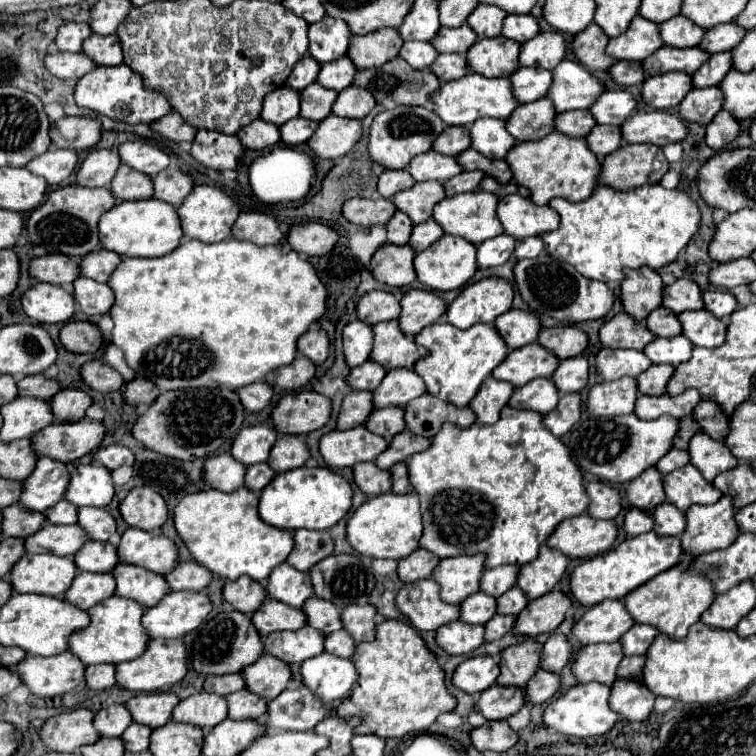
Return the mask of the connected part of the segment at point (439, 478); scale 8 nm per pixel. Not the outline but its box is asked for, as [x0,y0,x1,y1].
[409,407,589,569]

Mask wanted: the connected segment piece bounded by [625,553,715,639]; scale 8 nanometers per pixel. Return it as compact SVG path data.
M683 553L683 559L679 565L675 565L675 569L667 569L667 573L661 573L659 577L651 579L647 585L641 585L639 589L635 589L635 593L629 593L625 597L625 607L637 623L653 625L659 631L677 639L683 639L687 635L687 629L697 623L703 611L707 611L715 601L711 581L707 581L707 577L703 577L701 573L689 571L693 561L693 555L687 557L687 553Z

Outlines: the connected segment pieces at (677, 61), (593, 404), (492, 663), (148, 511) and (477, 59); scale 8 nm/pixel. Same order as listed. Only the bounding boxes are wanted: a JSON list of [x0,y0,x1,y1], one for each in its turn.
[[643,45,709,75],[587,377,639,417],[453,655,499,695],[119,487,169,531],[467,37,521,77]]

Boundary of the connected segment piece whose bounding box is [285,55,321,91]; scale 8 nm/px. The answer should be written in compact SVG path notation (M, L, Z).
M305 55L305 57L295 65L295 69L293 69L293 73L289 75L289 79L285 81L285 85L291 87L291 89L301 91L301 89L305 89L307 85L311 85L311 83L317 81L319 69L321 69L321 65L319 65L311 55Z

